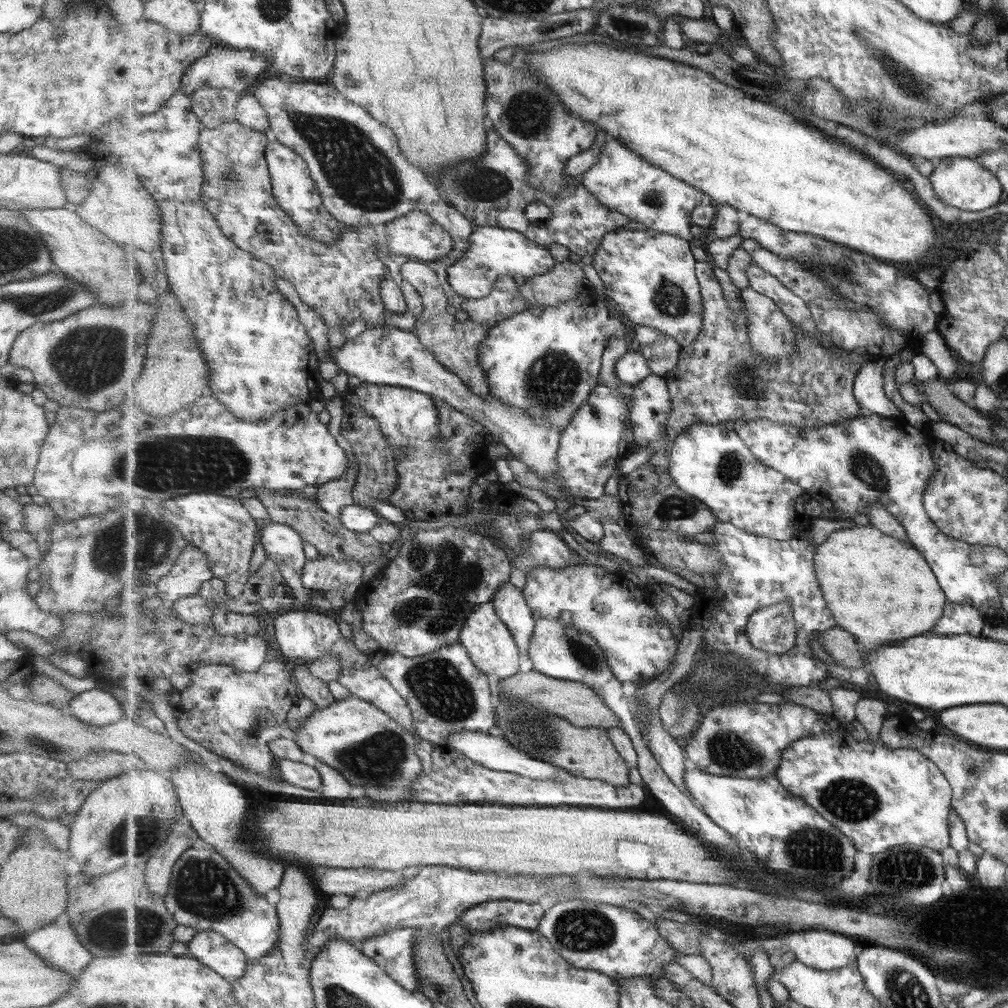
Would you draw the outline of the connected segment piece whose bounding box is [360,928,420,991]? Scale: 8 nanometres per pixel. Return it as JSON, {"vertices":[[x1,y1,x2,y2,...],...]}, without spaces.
{"vertices":[[402,928,380,934,363,942,360,947,401,986,420,991,414,963,414,934,417,928]]}

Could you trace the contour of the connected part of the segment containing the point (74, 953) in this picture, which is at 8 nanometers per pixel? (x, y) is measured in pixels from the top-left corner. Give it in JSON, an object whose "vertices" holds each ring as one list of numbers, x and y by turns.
{"vertices":[[51,922,24,936,21,941,29,950,49,966,63,970,68,978,78,977,93,957,81,946,68,922,63,925]]}

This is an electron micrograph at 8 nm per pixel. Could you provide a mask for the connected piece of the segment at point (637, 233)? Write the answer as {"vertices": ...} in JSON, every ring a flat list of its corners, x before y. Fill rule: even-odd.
{"vertices":[[617,228,615,231,608,233,605,237,603,237,603,241,601,247,598,249,598,252,595,252,595,255,591,256,593,260,591,266,598,272,598,275,604,282,605,296,611,300,611,302,615,305,615,308,617,308,617,311,621,314,627,315,628,318,637,325,656,328,657,330,672,336,675,340,677,340,677,342,680,342,682,346,685,347,693,344,698,339,704,319,702,288,696,274,696,265,698,262,695,260,695,256,693,256,693,252,691,252,692,245,694,245,694,243,689,243,683,238,659,233,651,229,646,229,645,232,641,232,641,230,623,230]]}

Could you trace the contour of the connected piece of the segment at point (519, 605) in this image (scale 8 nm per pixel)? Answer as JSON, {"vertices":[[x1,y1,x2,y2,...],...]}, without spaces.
{"vertices":[[507,582,495,595,492,603,498,615,514,633,520,652,529,655,537,620,533,609,525,600,523,591]]}

